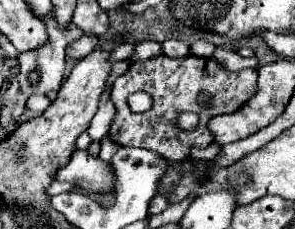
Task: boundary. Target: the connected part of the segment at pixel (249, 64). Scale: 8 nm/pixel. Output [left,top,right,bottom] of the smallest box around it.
[213,49,259,71]

